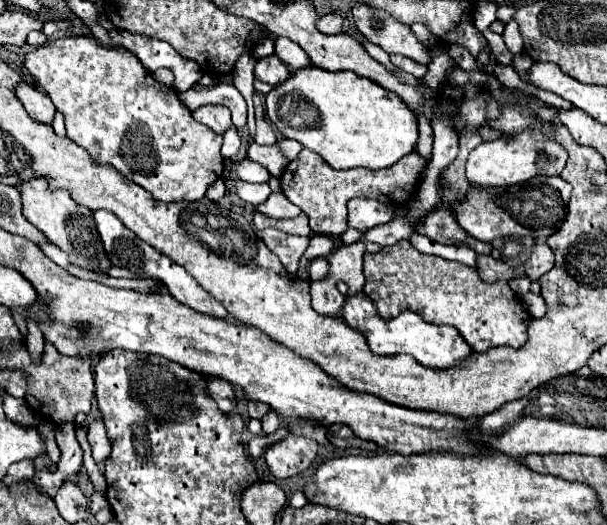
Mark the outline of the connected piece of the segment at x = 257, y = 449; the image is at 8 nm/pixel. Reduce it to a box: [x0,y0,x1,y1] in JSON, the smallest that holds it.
[247,425,287,459]

